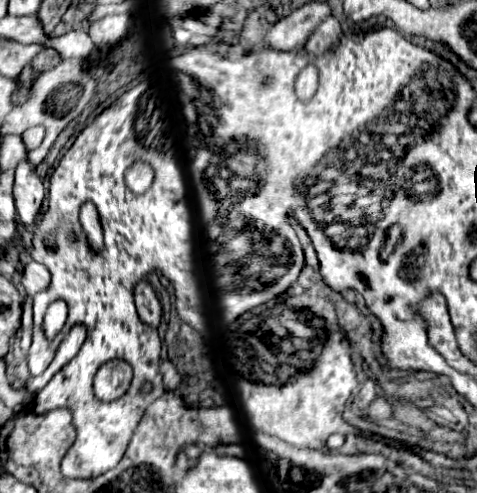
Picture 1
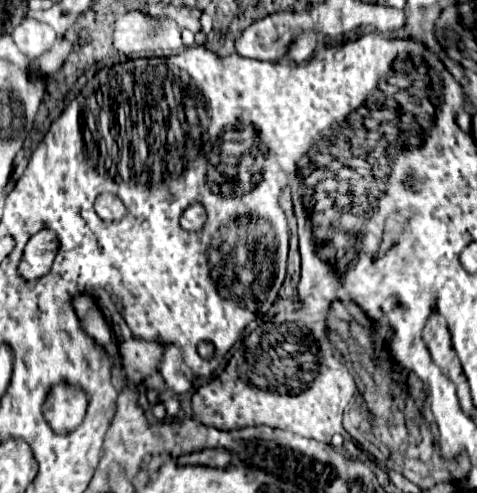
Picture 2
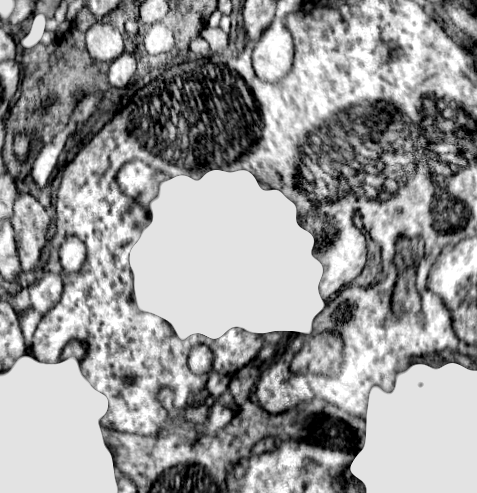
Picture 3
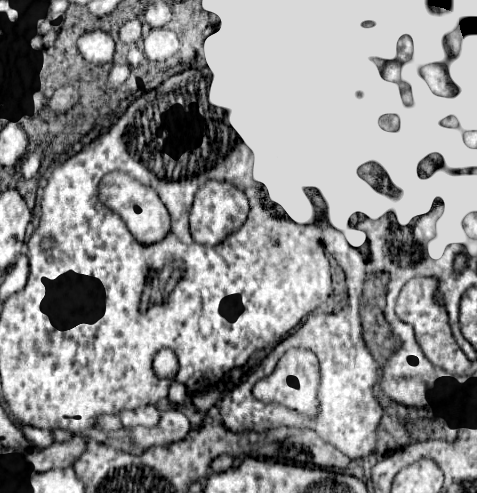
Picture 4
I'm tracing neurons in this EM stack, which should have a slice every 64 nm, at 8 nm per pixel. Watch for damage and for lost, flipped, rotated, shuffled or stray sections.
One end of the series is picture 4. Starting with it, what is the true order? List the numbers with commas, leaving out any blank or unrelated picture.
4, 3, 1, 2

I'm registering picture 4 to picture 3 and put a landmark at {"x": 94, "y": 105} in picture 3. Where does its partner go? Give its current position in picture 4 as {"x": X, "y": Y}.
{"x": 82, "y": 109}

